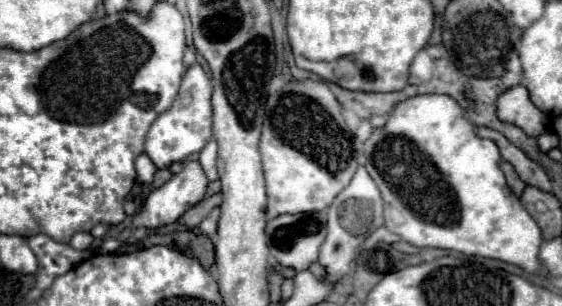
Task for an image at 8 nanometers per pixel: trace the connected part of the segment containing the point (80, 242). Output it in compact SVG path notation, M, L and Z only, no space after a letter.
M77 233L73 239L71 239L71 247L73 249L79 249L79 251L85 251L89 249L89 245L93 243L93 235L91 233Z

